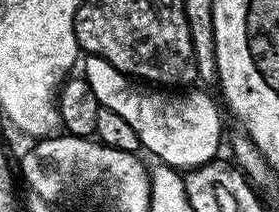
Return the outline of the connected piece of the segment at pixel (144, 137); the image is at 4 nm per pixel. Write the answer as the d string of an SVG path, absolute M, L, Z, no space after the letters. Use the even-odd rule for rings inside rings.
M86 55L83 75L85 81L95 90L95 98L101 103L101 107L107 110L115 110L115 114L125 119L139 134L139 142L142 149L156 158L162 164L178 170L190 168L202 168L210 160L218 155L217 147L221 144L221 112L217 104L205 92L189 92L193 90L154 90L136 79L123 75L111 62L107 62L98 56Z

